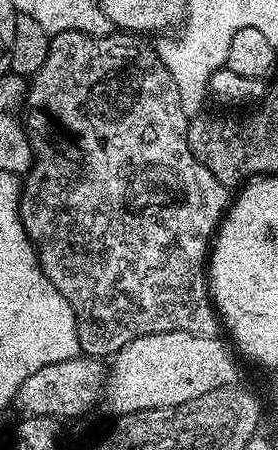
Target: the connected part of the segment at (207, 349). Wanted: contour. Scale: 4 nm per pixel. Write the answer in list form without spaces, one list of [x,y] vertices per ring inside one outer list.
[[[159,332],[151,336],[139,336],[128,342],[118,354],[112,355],[105,380],[103,394],[107,402],[109,398],[109,406],[114,410],[114,415],[187,404],[187,400],[195,400],[195,396],[234,385],[238,381],[237,366],[233,363],[234,351],[228,345],[225,347],[221,341],[220,337],[191,336],[187,332]]]

